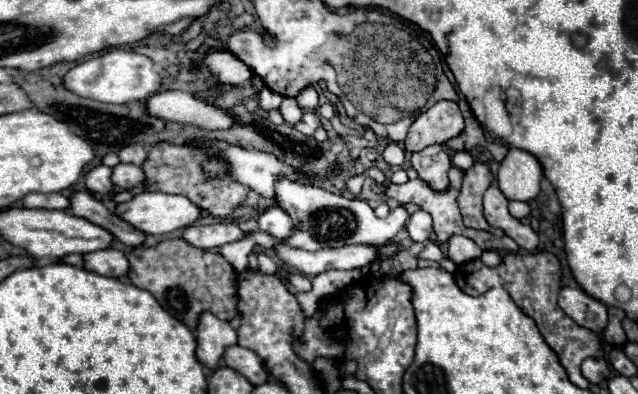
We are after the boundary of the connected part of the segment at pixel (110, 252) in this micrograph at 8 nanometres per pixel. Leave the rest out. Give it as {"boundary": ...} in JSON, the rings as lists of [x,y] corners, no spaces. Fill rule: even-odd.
{"boundary":[[[106,248],[98,252],[90,252],[84,256],[84,268],[90,272],[96,272],[100,276],[112,276],[112,278],[126,278],[128,274],[128,260],[120,250]]]}

